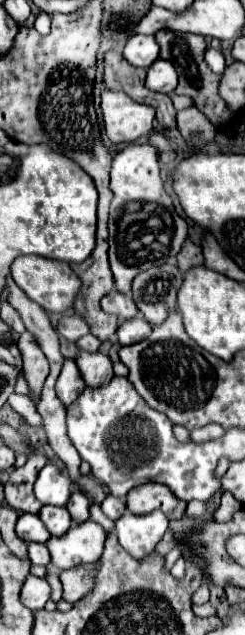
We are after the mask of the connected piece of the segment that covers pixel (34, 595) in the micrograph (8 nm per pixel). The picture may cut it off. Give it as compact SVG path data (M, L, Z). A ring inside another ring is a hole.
M29 575L27 581L23 583L23 589L21 589L21 603L25 607L29 607L31 611L39 611L49 601L49 595L51 595L49 583L45 579Z

